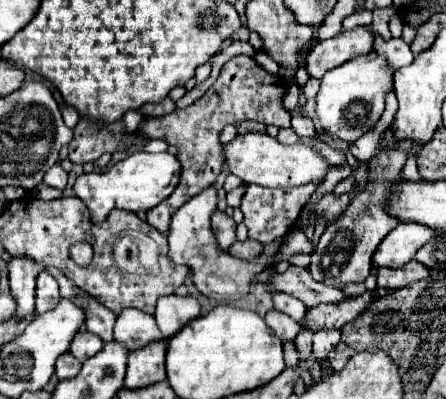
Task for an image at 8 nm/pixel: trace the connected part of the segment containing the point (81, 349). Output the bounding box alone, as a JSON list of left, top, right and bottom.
[73,332,103,362]

